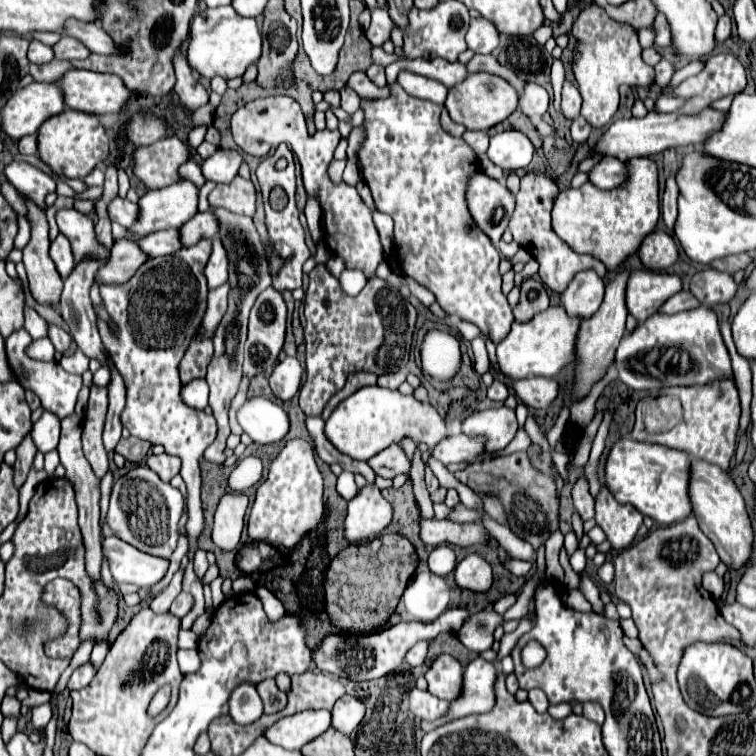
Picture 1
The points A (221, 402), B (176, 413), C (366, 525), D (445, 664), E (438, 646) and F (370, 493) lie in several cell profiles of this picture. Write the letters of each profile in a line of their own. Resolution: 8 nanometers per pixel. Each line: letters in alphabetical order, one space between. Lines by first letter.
A
B
C F
D
E

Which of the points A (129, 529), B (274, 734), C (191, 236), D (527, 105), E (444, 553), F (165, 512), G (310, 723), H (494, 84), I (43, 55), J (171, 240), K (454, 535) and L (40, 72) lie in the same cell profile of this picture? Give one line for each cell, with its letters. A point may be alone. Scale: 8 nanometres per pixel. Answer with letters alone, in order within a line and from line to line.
A F
B G
C
D
E
H
I
J
K
L

